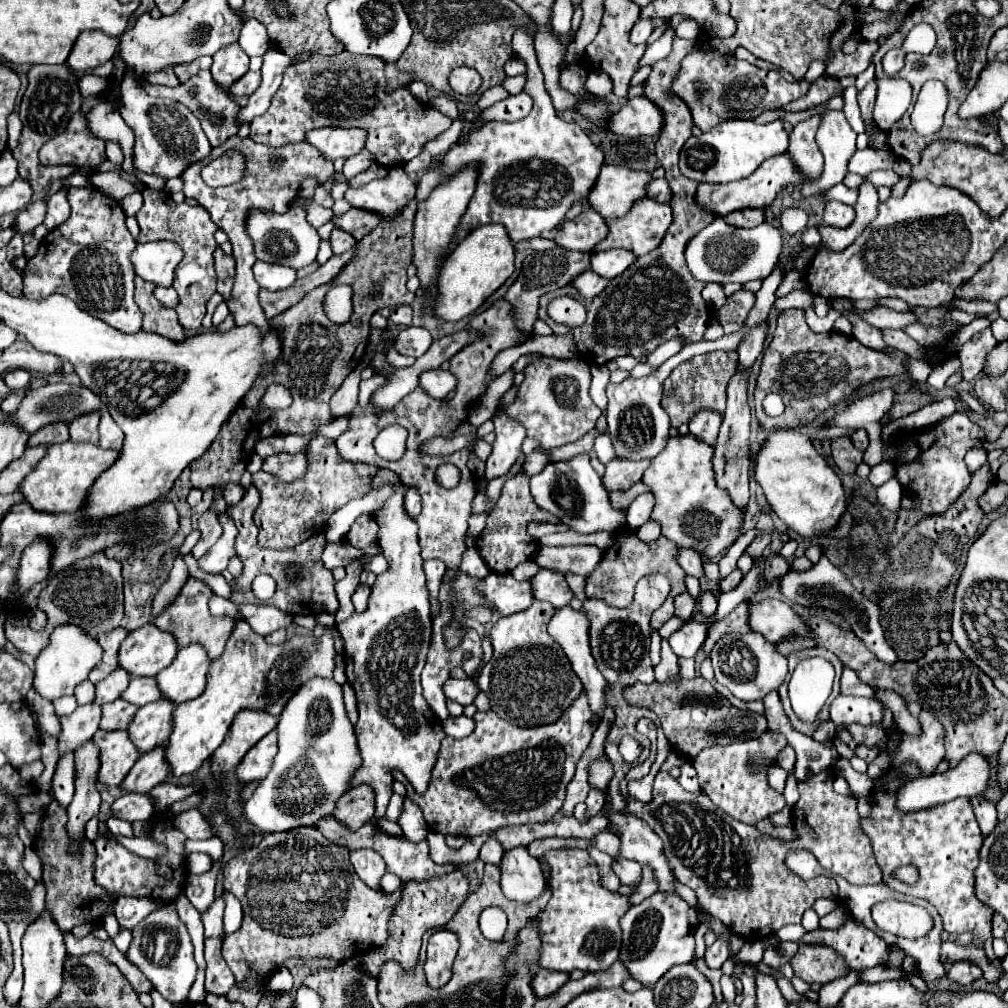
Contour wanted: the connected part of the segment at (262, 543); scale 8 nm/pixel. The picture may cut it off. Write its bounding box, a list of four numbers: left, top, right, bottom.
[252,436,378,550]

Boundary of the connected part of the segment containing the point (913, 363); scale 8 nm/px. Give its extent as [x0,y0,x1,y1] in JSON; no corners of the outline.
[906,356,932,384]

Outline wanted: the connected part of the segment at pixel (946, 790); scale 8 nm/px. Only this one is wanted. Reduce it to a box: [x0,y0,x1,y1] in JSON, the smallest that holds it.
[896,756,990,812]

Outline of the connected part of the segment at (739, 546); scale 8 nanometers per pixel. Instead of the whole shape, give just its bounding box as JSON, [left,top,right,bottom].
[718,528,757,579]

